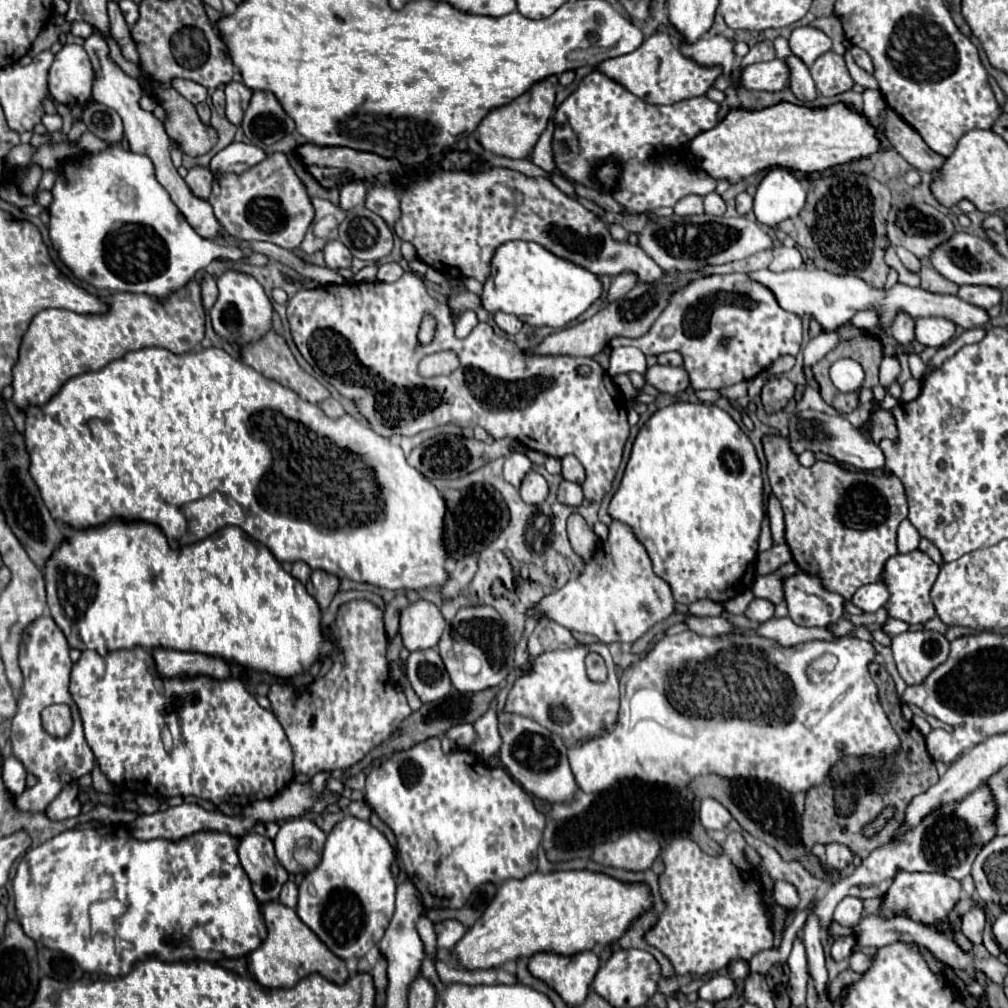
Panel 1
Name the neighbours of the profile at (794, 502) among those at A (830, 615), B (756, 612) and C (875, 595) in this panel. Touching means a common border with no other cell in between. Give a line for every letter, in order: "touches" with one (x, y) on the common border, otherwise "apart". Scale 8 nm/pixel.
A: touches (824, 585)
B: apart
C: touches (864, 585)

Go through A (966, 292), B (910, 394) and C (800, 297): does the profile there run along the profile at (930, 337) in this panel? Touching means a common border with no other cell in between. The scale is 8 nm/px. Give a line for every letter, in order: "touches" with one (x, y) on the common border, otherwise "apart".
A: apart
B: apart
C: touches (940, 317)

